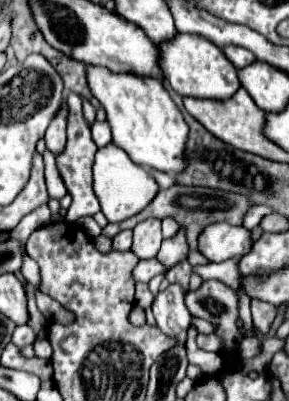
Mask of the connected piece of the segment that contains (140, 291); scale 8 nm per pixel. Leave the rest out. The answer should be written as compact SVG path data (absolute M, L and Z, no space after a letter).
M136 282L135 283L135 303L138 306L142 306L142 308L148 308L150 304L152 304L152 300L154 300L154 296L149 290L147 284Z

